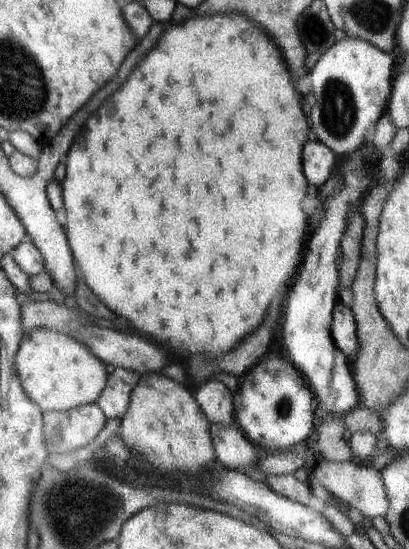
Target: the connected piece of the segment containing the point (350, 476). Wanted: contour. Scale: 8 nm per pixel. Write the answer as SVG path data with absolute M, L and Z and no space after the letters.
M324 460L321 463L316 463L309 472L311 481L324 486L326 490L332 493L333 498L338 498L356 516L364 516L367 519L386 517L389 510L389 501L382 474L375 470L371 463L354 460L343 462Z

